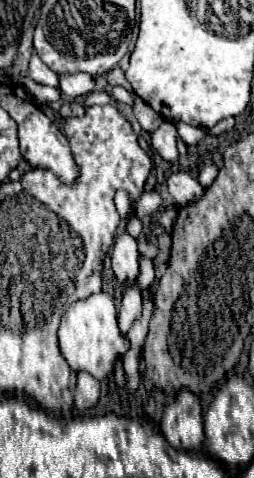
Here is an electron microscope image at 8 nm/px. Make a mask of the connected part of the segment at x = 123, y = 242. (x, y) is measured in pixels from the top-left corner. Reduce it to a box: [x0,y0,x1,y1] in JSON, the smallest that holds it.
[110,231,140,285]

